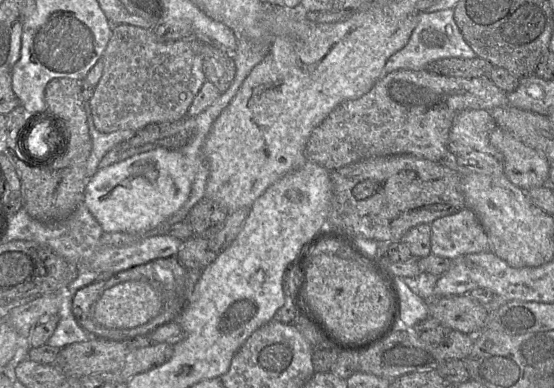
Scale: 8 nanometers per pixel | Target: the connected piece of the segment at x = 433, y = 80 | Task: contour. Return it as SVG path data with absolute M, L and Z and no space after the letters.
M398 70L375 83L372 89L356 100L337 106L311 133L305 155L327 170L335 171L349 164L372 157L409 154L434 162L445 162L450 156L450 132L456 116L464 110L492 111L507 105L507 93L498 88L488 77L460 78L435 75L427 70Z

